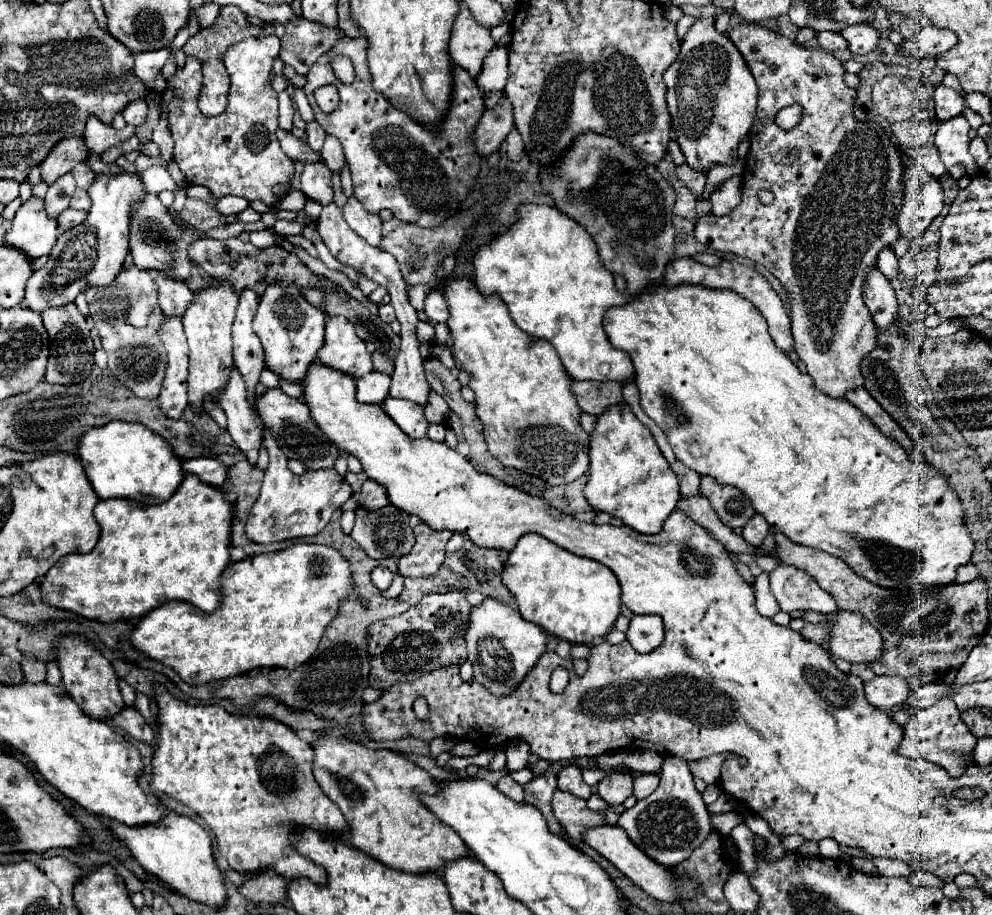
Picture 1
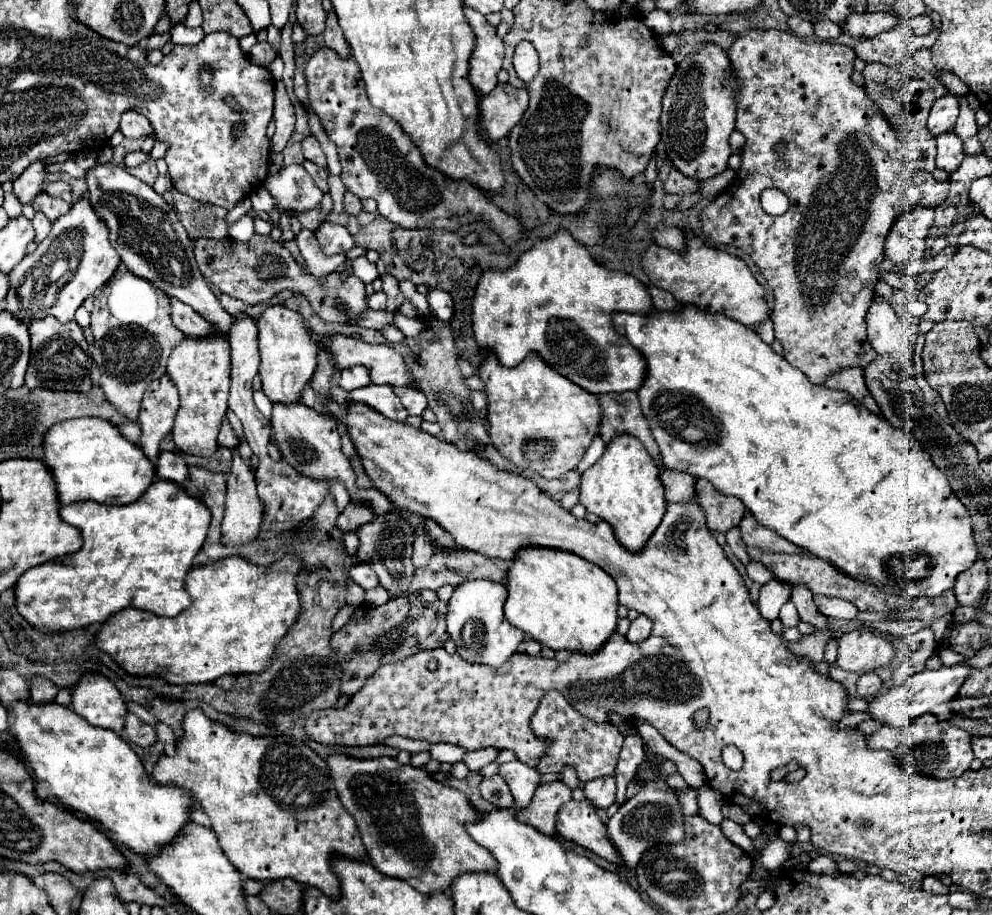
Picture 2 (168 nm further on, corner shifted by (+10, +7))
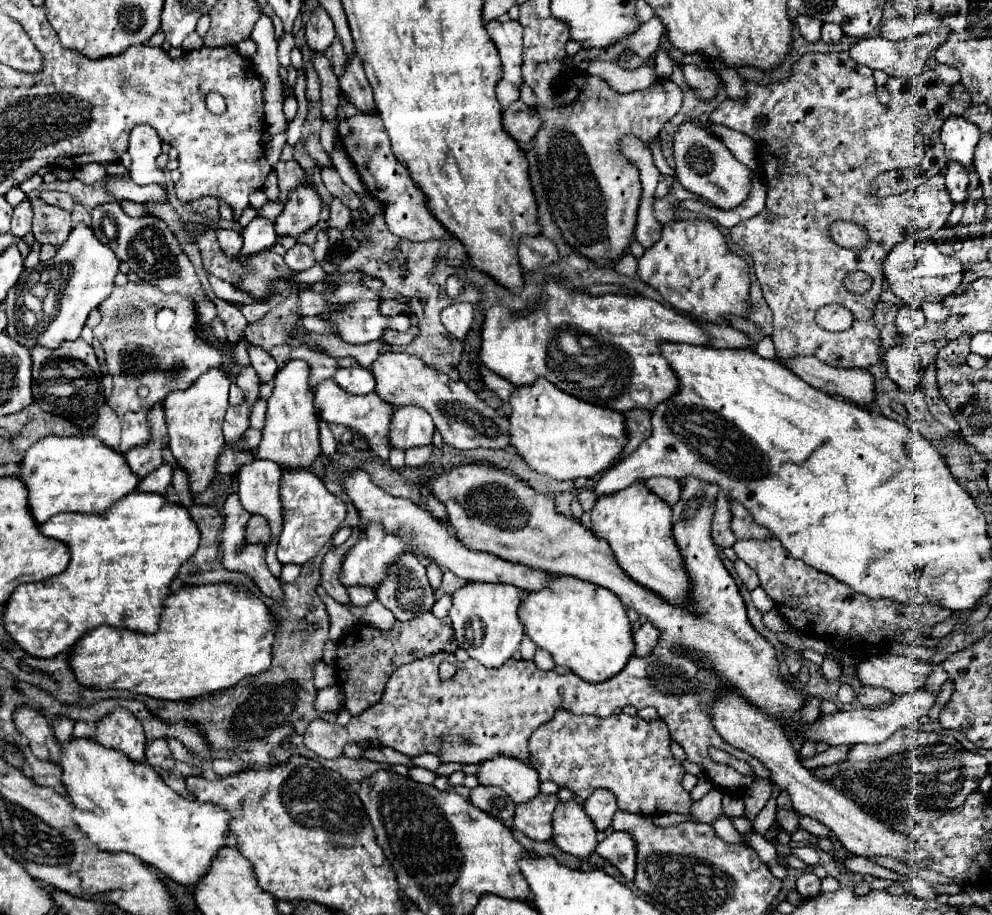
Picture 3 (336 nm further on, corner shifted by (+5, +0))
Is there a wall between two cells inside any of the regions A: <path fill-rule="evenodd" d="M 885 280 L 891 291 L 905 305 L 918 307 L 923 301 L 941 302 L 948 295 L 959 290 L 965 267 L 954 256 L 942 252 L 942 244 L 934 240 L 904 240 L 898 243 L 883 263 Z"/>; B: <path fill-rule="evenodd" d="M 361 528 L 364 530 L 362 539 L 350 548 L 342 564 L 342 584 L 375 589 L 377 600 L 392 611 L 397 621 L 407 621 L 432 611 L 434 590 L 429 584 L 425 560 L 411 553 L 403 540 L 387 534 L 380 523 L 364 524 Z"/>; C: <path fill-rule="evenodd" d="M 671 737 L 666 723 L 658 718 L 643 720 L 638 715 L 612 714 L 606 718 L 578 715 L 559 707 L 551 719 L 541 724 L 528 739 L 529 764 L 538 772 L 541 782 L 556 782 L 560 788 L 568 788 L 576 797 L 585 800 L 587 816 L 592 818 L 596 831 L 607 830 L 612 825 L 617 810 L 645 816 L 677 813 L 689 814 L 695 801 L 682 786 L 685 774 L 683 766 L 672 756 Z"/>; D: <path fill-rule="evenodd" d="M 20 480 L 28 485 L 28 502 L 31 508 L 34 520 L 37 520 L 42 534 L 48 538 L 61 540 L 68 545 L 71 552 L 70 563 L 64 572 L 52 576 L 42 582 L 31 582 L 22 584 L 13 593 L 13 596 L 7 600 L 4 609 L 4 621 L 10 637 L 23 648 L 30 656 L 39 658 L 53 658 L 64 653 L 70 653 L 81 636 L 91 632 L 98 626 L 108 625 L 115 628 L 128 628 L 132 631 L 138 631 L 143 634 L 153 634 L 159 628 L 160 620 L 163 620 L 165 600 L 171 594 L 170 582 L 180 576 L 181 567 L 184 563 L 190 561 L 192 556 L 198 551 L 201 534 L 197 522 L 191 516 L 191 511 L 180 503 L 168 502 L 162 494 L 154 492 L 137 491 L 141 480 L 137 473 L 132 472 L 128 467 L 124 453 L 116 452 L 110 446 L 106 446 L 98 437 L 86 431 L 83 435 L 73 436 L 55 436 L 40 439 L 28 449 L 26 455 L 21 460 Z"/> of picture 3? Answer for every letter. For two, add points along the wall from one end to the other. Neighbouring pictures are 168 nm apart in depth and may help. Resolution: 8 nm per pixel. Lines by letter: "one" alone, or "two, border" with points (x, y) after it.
A: one
B: two, border (408, 551), (404, 551), (385, 570), (383, 578), (376, 585), (375, 589)
C: two, border (585, 800), (598, 787), (607, 787), (615, 795), (619, 809)
D: two, border (136, 491), (132, 491), (104, 511), (95, 513), (55, 513), (39, 525)

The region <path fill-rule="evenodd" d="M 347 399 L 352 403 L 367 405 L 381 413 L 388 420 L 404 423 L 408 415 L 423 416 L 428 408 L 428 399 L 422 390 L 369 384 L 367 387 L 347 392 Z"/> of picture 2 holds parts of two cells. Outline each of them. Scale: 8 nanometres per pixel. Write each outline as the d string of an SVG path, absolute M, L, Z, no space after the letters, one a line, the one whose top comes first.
M369 384L367 387L347 392L347 399L349 402L375 409L375 412L388 417L388 420L404 423L408 418L407 410L404 409L401 400L389 385Z
M395 387L393 392L401 400L401 404L408 415L423 416L423 412L428 408L428 399L422 390L415 390L415 388Z

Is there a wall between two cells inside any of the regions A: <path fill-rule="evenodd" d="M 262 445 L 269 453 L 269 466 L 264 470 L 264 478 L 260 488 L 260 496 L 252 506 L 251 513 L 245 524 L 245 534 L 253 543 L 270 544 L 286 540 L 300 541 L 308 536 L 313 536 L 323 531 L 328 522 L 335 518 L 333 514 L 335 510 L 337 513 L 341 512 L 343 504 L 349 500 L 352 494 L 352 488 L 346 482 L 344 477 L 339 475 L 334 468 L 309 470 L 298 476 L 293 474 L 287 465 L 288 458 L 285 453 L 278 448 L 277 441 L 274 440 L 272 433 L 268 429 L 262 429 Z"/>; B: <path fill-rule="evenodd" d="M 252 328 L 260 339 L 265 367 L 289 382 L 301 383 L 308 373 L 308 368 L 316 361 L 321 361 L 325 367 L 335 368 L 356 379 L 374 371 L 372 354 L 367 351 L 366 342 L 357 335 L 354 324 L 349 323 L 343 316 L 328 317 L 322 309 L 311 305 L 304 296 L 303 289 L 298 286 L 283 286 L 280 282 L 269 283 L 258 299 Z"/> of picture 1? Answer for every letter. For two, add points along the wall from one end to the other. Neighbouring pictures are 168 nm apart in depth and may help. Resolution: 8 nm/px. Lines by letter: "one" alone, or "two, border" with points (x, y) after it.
A: one
B: two, border (327, 316), (323, 330), (323, 342), (316, 353), (318, 360)

